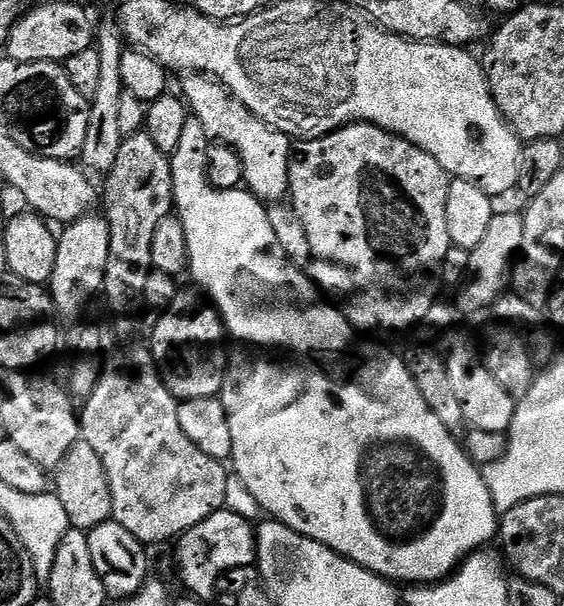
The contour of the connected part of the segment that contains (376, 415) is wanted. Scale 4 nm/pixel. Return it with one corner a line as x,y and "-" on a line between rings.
191,117
188,120
188,124
184,124
184,133
180,135
180,145
177,146
176,152
170,159
170,167
172,168
172,188
174,189
174,210
176,211
178,219
184,224
184,234
188,236
189,277
194,277
195,283
193,282
193,285
205,291
209,301
218,307
218,313
222,315
222,323
226,325
227,335
229,335
231,339
235,338
240,345
246,346
243,350
236,351
235,354
233,351
226,371
226,383
222,385
222,393
220,395
220,401
228,416
228,428
232,428
232,452
229,457
234,461
234,467
232,466
233,473
238,474
240,480
244,480
244,484
248,484
248,492
252,496
256,496
256,500
262,506
263,511
265,511
273,521
283,522
285,526
292,528
296,532
300,532
305,538
311,538
320,544
324,544
328,548
332,548
332,552
336,552
340,556
344,556
348,560
360,564
360,568
364,568
368,572
379,574
381,578
386,578
395,584
437,584
449,578
475,550
481,550
487,544
493,543
490,541
495,541
500,525
500,512
494,506
492,496
488,492
485,473
483,473
479,467
475,466
471,458
467,456
463,443
459,441
454,433
448,428
444,428
444,423
441,422
440,416
436,416
436,412
432,412
432,408
428,408
427,402
424,401
424,396
420,396
420,388
416,388
416,380
412,380
412,372
408,372
405,361
403,361
399,355
397,358
396,355
389,354
386,350
377,350
370,342
361,342
361,340
358,339
361,337
359,337
354,327
351,326
350,321
342,314
337,305
331,304
329,301
326,301
327,303
321,302
321,300
318,299
318,297
320,297
320,291
317,285
315,285
299,267
292,265
288,260
288,256
284,256
284,252
276,244
276,235
272,233
272,224
268,224
266,206
259,202
258,199
245,188
239,188
237,190
217,190
215,186
210,185
210,177
206,175
206,151
210,149
211,145
212,143
210,139
206,137
200,120

